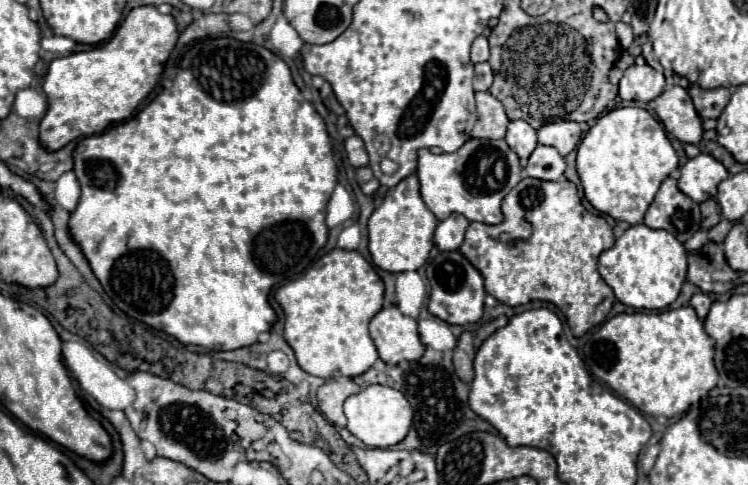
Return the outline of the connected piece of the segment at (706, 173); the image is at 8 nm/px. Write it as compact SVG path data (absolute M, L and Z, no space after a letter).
M700 154L680 168L678 188L694 202L704 202L716 196L716 186L724 178L728 178L726 168L712 156Z

